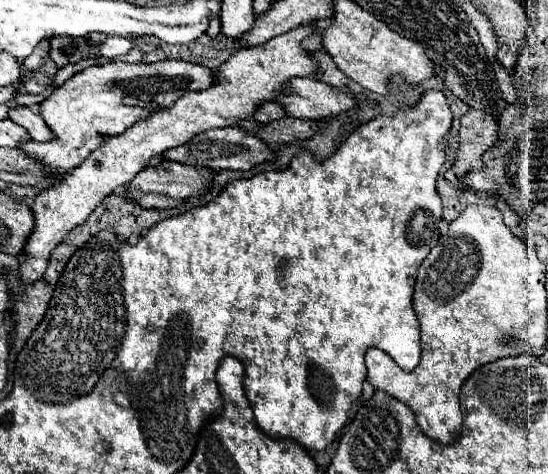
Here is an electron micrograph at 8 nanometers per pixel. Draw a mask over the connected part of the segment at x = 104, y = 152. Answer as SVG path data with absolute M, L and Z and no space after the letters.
M305 24L271 38L261 46L241 48L217 70L217 84L201 92L187 92L171 108L153 112L149 118L137 122L121 136L105 140L105 144L99 150L91 152L81 166L67 172L65 178L61 178L55 186L43 190L33 202L35 230L27 240L27 248L23 254L25 260L21 262L19 270L21 282L33 284L35 280L39 280L47 268L51 250L65 238L65 234L83 224L89 214L103 202L103 198L109 196L115 188L127 186L135 178L135 174L151 162L151 158L189 142L201 132L235 126L237 122L247 120L263 102L277 100L281 94L287 94L285 84L291 78L315 74L319 68L317 60L301 48L301 40L313 34L313 30L315 26Z

